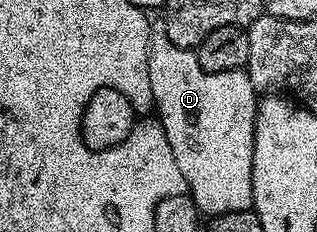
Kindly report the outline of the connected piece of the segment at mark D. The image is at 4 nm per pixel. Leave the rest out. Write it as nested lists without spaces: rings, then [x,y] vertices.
[[[157,20],[152,23],[150,32],[149,75],[156,117],[163,132],[167,132],[167,144],[171,144],[171,152],[175,152],[175,164],[179,164],[179,172],[183,172],[185,189],[198,211],[212,216],[253,209],[251,164],[259,94],[253,89],[248,73],[244,69],[214,74],[203,72],[196,53],[171,44],[164,21]]]

